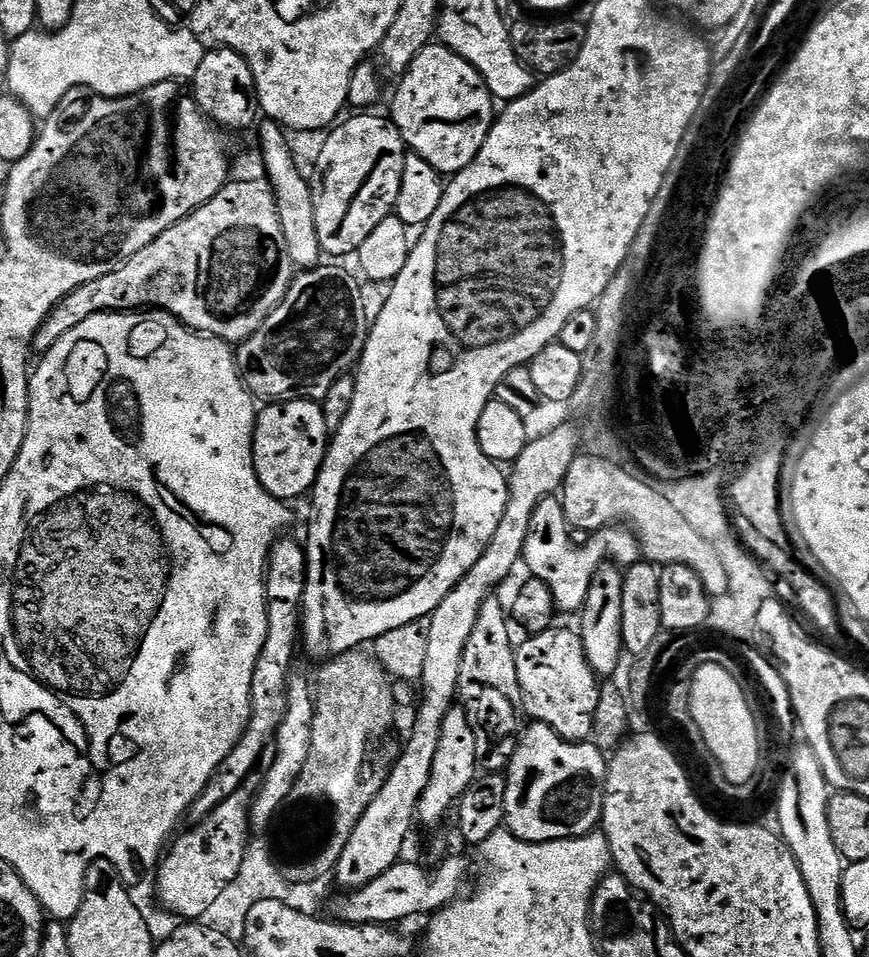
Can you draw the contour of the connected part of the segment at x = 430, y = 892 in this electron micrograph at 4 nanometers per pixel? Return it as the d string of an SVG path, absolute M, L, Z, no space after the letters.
M449 855L439 861L440 868L427 872L416 864L398 862L386 870L386 874L378 874L374 882L366 882L366 886L345 891L336 901L331 901L331 915L342 924L382 924L395 925L395 920L408 920L419 912L435 914L457 899L465 891L464 883L468 880L468 864L460 856Z

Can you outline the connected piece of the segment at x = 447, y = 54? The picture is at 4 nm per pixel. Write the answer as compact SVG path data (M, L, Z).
M433 42L422 50L422 54L418 54L418 58L414 58L410 70L399 77L397 84L400 85L392 100L390 118L398 126L405 145L442 174L455 174L470 166L478 150L482 150L492 129L492 121L498 115L494 97L488 93L484 79L474 70L474 66L470 66L470 62L466 62L457 52Z

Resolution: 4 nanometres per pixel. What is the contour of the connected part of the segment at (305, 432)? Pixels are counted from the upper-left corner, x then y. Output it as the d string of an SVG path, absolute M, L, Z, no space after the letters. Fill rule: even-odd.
M285 400L261 407L252 435L252 457L260 485L271 496L285 502L293 502L303 492L304 495L311 493L329 443L324 409L317 401Z

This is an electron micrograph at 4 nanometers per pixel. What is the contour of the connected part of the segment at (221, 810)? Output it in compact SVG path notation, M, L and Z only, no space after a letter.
M259 773L249 775L234 794L199 819L197 824L200 825L193 832L186 833L180 841L177 839L171 845L172 853L170 848L159 861L155 873L156 892L160 895L159 903L169 912L190 922L199 921L204 911L217 901L217 897L221 897L223 888L234 882L243 862L244 851L250 843L248 810L260 788L261 779Z

